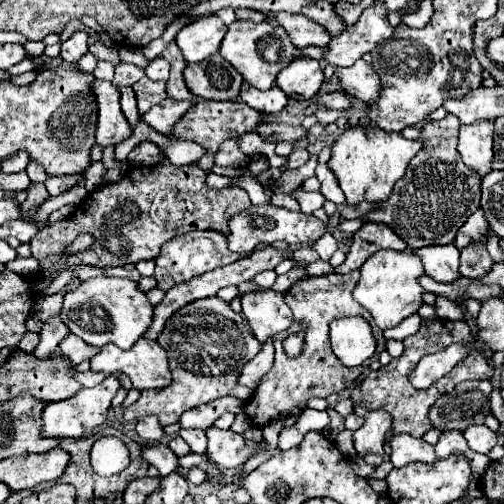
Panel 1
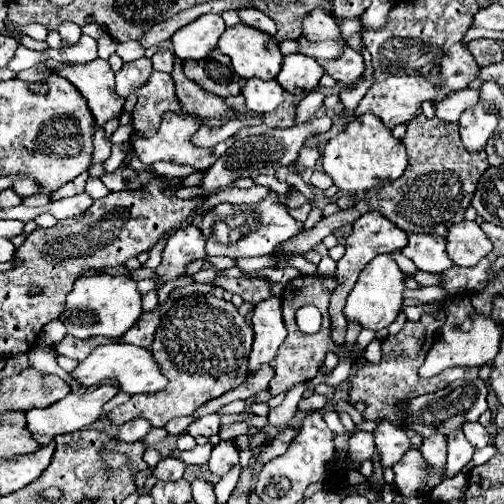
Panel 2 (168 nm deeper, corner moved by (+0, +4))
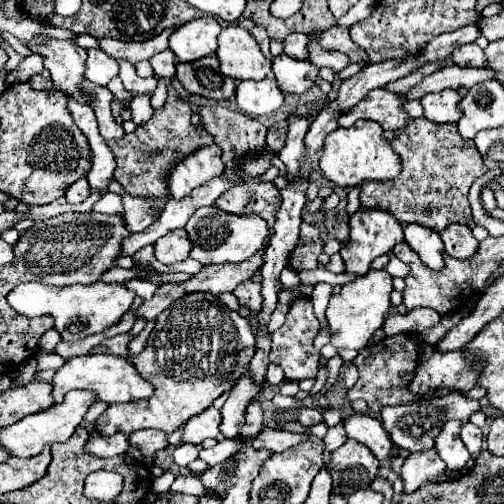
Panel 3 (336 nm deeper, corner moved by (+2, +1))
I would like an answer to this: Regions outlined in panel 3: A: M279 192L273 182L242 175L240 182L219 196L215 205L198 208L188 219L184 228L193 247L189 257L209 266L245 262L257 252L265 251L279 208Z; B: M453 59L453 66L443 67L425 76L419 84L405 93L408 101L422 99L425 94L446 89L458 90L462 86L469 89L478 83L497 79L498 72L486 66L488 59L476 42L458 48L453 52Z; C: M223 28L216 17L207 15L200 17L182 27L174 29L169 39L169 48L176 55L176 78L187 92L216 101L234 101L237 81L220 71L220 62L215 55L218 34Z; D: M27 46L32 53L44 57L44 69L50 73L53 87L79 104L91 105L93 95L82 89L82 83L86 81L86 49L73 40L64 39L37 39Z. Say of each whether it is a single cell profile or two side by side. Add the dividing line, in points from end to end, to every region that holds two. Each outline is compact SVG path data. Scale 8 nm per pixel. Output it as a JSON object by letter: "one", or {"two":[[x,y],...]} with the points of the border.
{"A":{"two":[[214,205],[230,213],[256,213],[267,223],[271,232]]},"B":{"two":[[454,63],[461,66],[485,66]]},"C":{"two":[[214,55],[206,55],[200,59],[187,62],[179,61],[177,63]]},"D":"one"}

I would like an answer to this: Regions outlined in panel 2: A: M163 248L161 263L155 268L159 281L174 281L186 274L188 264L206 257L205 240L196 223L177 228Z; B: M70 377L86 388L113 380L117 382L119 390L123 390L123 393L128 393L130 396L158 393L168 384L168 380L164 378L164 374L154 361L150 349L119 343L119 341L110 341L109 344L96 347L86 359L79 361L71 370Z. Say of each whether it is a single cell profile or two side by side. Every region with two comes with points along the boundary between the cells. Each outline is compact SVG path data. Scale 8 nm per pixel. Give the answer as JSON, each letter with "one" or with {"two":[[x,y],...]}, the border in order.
{"A":"one","B":"one"}

